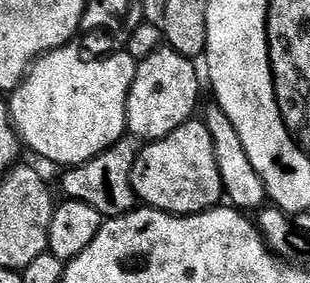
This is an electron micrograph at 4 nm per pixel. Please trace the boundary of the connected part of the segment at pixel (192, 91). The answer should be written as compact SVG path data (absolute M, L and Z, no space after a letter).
M161 48L150 56L139 59L134 84L130 88L126 100L126 130L133 139L144 144L157 142L166 136L170 136L170 132L182 128L182 124L193 121L195 114L192 113L195 112L196 105L198 105L197 110L201 105L200 78L202 82L202 74L201 71L200 74L196 71L196 65L197 63L193 59L167 48Z

